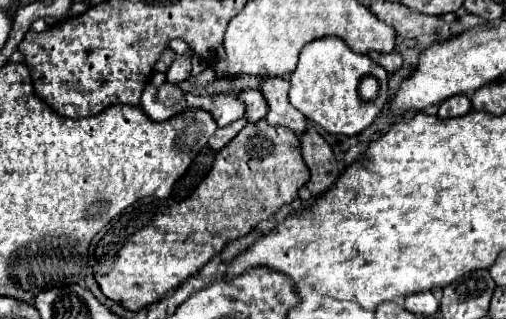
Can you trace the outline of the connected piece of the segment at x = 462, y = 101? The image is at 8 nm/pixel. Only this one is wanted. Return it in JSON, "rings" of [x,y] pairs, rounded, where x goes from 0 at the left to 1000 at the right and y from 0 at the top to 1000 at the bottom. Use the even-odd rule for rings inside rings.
{"rings":[[[909,295],[909,301],[897,301],[897,307],[885,307],[881,320],[870,326],[866,339],[866,364],[870,370],[897,370],[897,364],[917,364],[933,345],[933,320],[925,301]]]}

